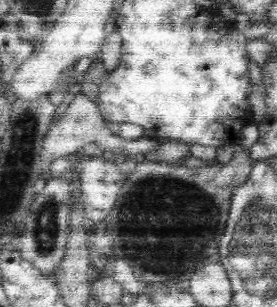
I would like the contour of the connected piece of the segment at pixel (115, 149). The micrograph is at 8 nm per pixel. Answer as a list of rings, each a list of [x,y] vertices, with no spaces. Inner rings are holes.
[[[82,92],[77,93],[69,108],[59,120],[52,123],[49,131],[45,134],[43,140],[43,149],[41,150],[41,170],[43,171],[43,179],[47,176],[51,163],[59,157],[67,157],[81,150],[84,145],[96,143],[107,156],[117,157],[122,162],[125,158],[133,157],[139,154],[145,154],[147,151],[157,151],[162,141],[157,138],[149,138],[147,136],[136,140],[128,140],[113,134],[105,124],[106,119],[102,116],[101,110],[96,103],[90,101]]]

